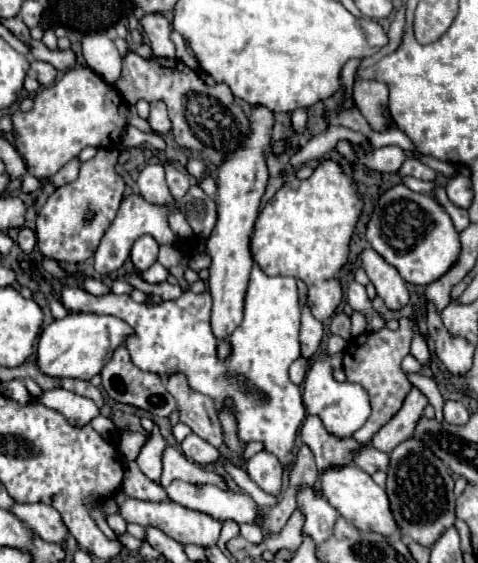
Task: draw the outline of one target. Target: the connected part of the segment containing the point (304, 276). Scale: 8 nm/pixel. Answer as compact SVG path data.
M326 160L314 170L314 174L308 180L290 178L274 194L274 200L262 208L262 212L256 220L252 238L250 238L252 258L260 266L260 270L266 272L268 276L300 278L306 286L330 280L346 264L350 236L352 236L352 230L360 216L360 210L362 210L362 200L358 198L354 186L352 186L352 180L340 170L340 166L336 162Z

